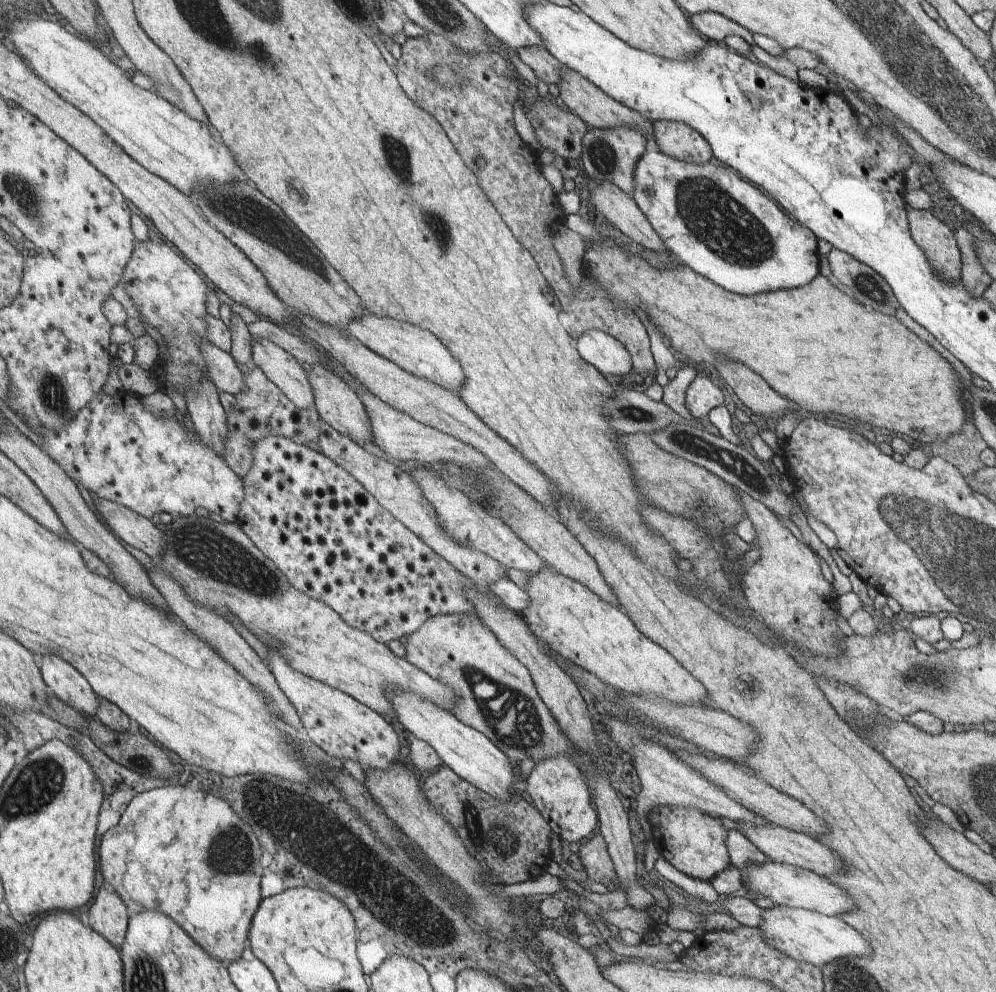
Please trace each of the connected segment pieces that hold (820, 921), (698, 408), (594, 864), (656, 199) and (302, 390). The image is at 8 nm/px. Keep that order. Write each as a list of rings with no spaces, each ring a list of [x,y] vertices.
[[[775,905],[763,910],[758,928],[766,944],[794,960],[804,961],[818,968],[831,960],[863,957],[872,952],[868,941],[848,923],[818,911]]]
[[[696,375],[685,394],[685,405],[691,416],[698,419],[722,405],[722,388],[721,383],[716,386],[710,377]]]
[[[590,836],[579,847],[579,857],[588,874],[588,878],[607,884],[612,878],[616,878],[614,863],[608,853],[608,844],[601,836]]]
[[[651,139],[646,154],[640,158],[638,166],[635,168],[635,190],[632,197],[640,207],[640,210],[644,213],[644,216],[648,219],[648,222],[652,225],[652,228],[656,231],[656,234],[661,238],[664,246],[671,251],[674,259],[682,265],[694,269],[702,276],[708,277],[711,281],[719,284],[723,289],[728,289],[730,292],[752,296],[758,293],[788,290],[810,284],[820,274],[818,266],[820,254],[818,253],[817,236],[814,235],[809,228],[798,224],[798,222],[794,222],[792,218],[788,218],[788,216],[776,206],[776,202],[774,202],[772,198],[764,196],[764,192],[760,190],[760,187],[756,188],[756,186],[752,186],[751,181],[746,182],[746,179],[742,180],[730,167],[714,166],[714,164],[710,162],[699,165],[676,160],[660,152],[656,141]]]
[[[266,339],[251,341],[251,355],[254,366],[261,368],[296,406],[301,409],[314,406],[309,372],[302,368],[295,356]]]

